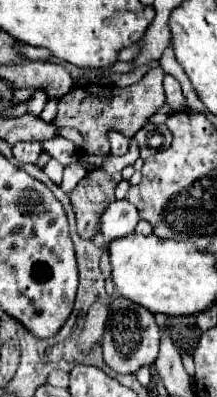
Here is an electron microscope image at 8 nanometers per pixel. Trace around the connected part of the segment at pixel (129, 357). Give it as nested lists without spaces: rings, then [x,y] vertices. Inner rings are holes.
[[[116,297],[110,305],[110,315],[102,337],[106,365],[120,375],[126,375],[126,373],[136,375],[140,367],[150,367],[156,361],[158,345],[160,345],[160,329],[154,321],[154,315],[142,305],[136,305],[124,297]]]

